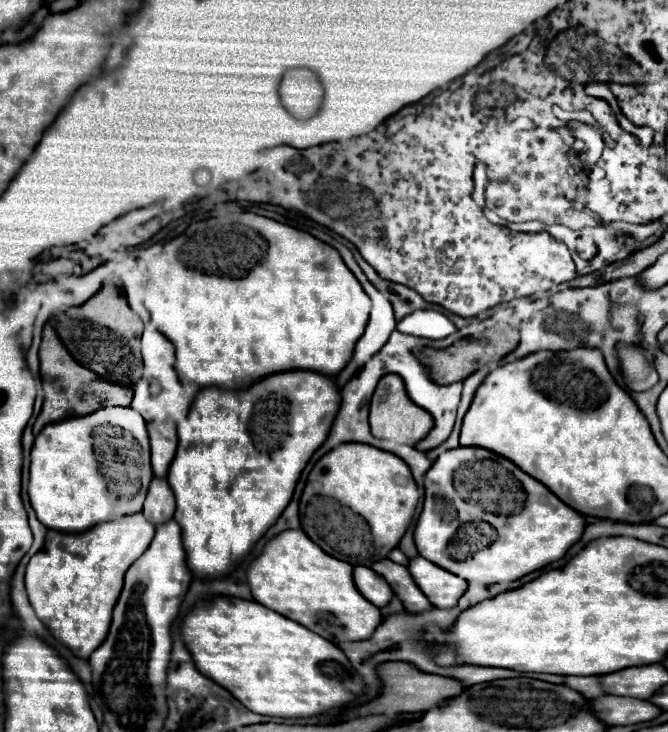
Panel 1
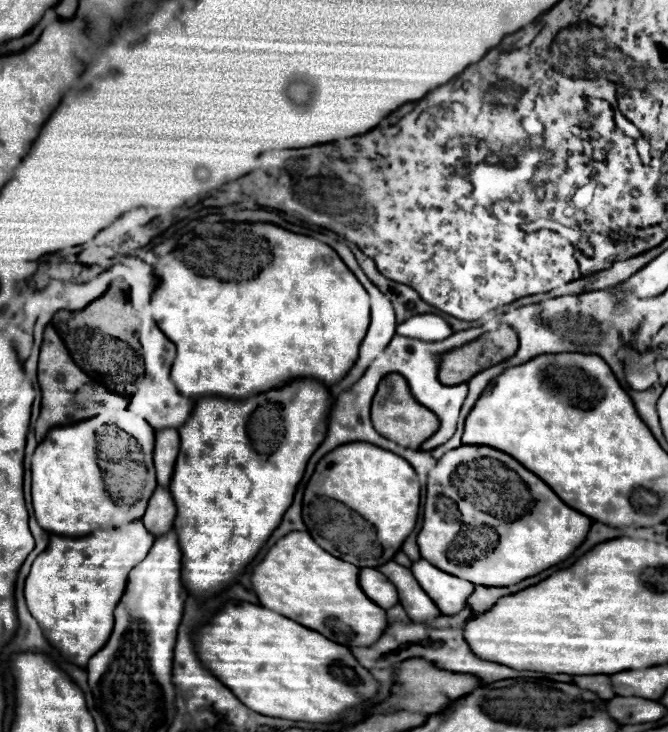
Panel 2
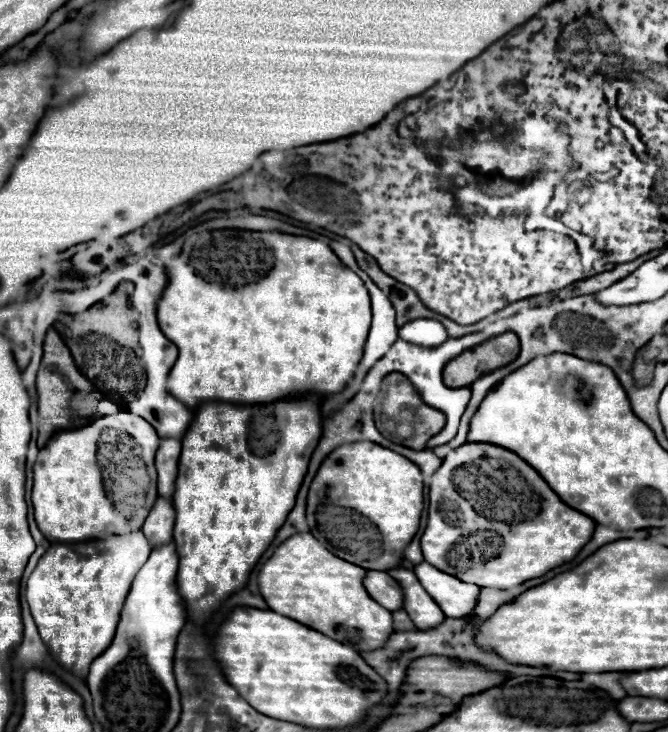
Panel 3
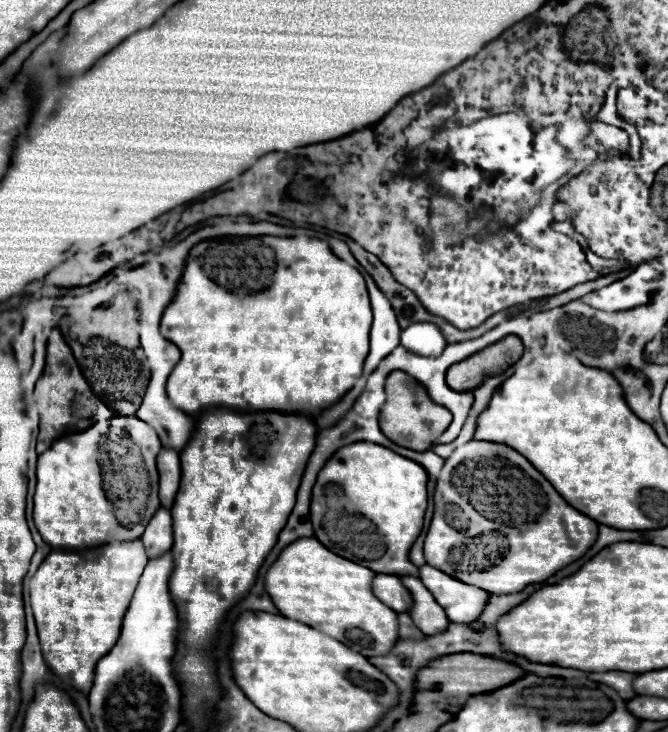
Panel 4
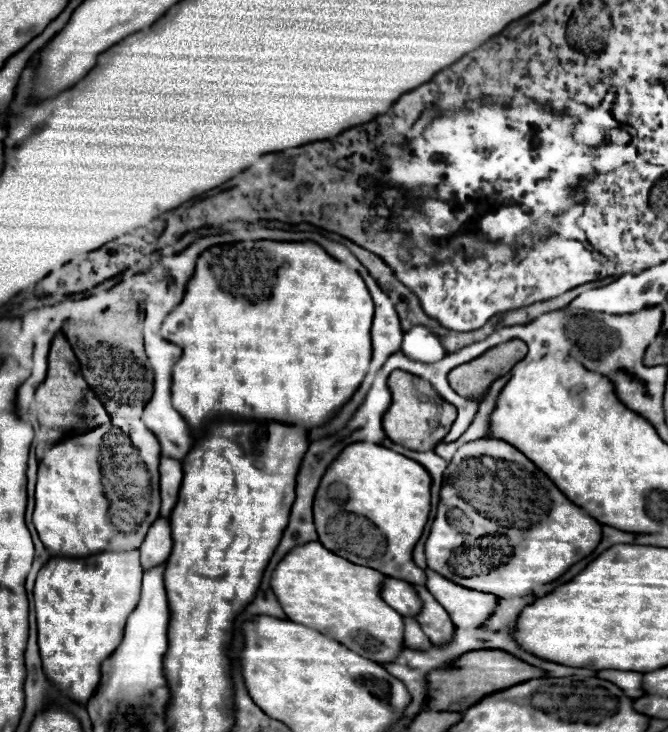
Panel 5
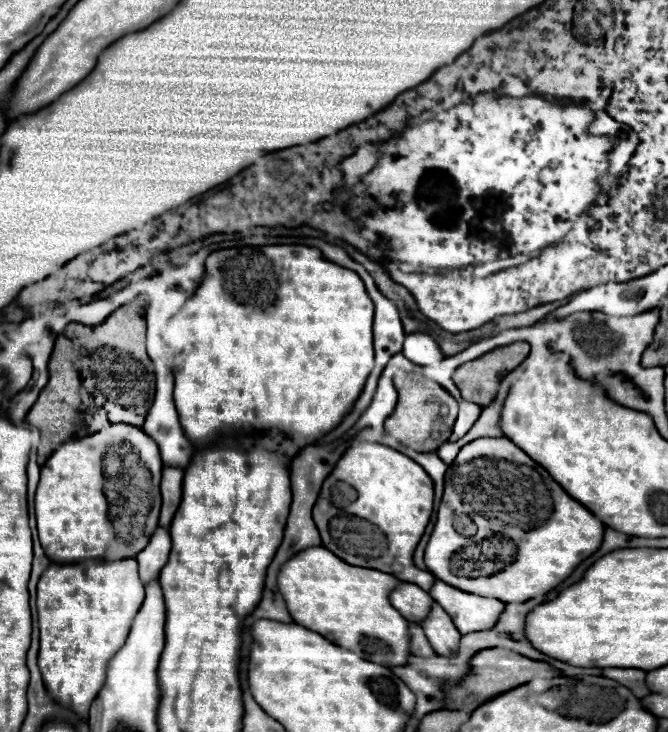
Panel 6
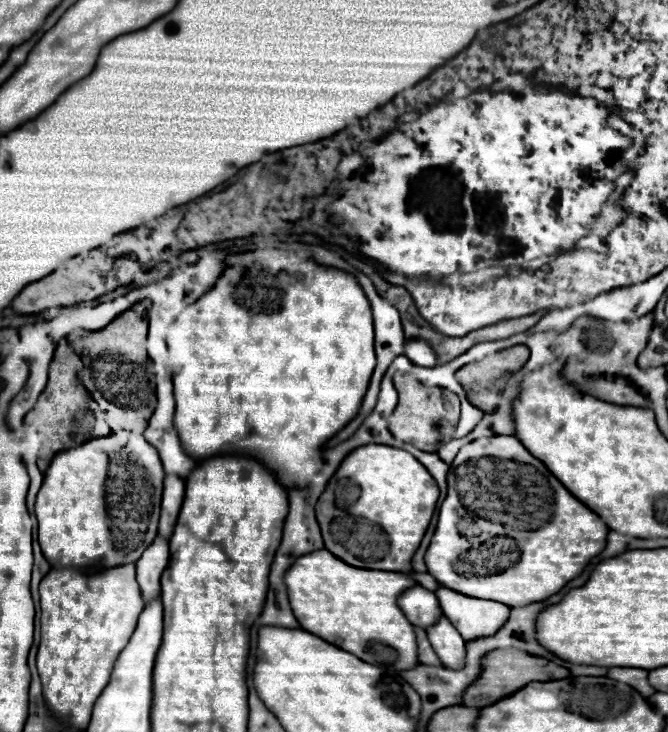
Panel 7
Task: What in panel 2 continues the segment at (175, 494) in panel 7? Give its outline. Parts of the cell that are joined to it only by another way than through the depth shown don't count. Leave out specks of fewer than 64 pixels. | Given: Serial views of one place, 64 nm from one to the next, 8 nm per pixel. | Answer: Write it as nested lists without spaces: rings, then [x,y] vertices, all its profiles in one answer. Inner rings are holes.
[[[174,428],[154,430],[154,468],[158,484],[164,488],[168,488],[168,482],[172,478],[172,466],[176,462],[178,448],[180,448],[178,430]]]

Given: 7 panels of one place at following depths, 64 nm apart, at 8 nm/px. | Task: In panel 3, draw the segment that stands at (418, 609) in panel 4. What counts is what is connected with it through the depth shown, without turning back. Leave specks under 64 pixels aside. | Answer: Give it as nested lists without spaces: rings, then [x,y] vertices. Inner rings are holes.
[[[390,568],[386,570],[402,588],[404,592],[404,610],[420,630],[428,630],[428,626],[436,626],[440,618],[444,618],[440,606],[428,596],[428,592],[420,586],[418,578],[412,570],[404,568]]]

